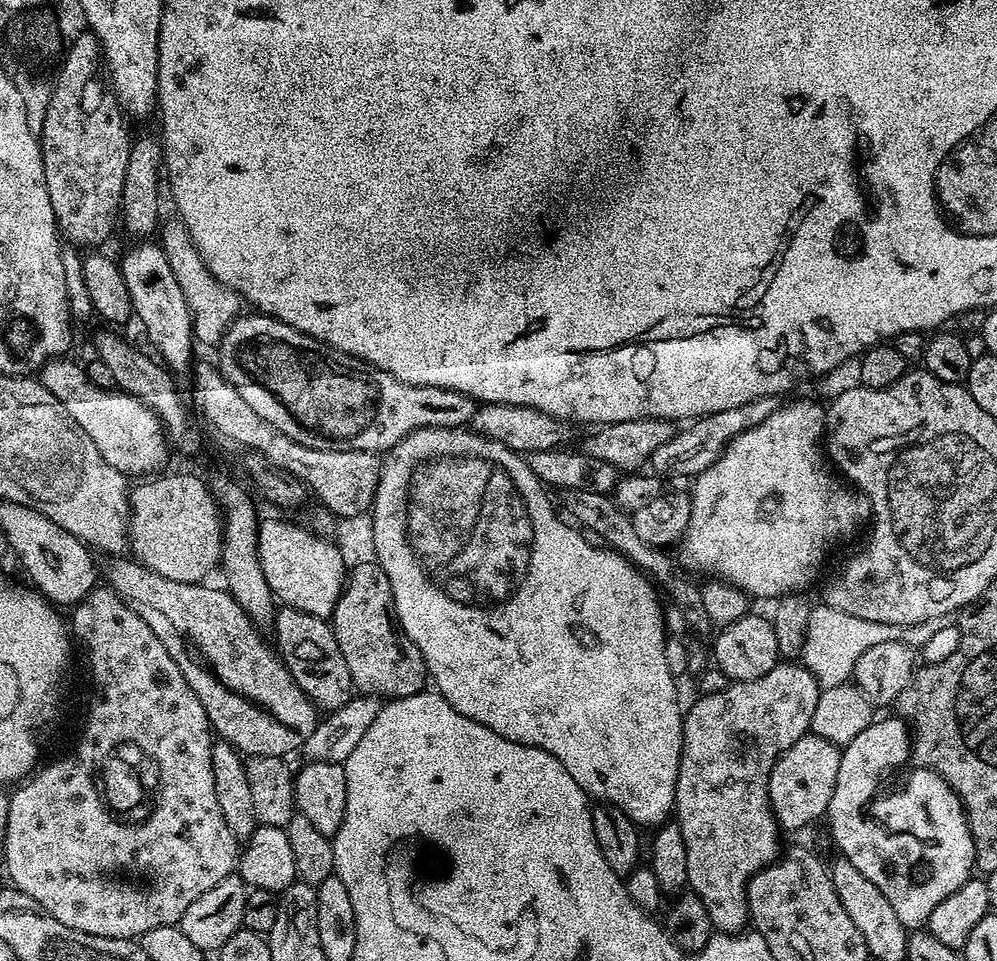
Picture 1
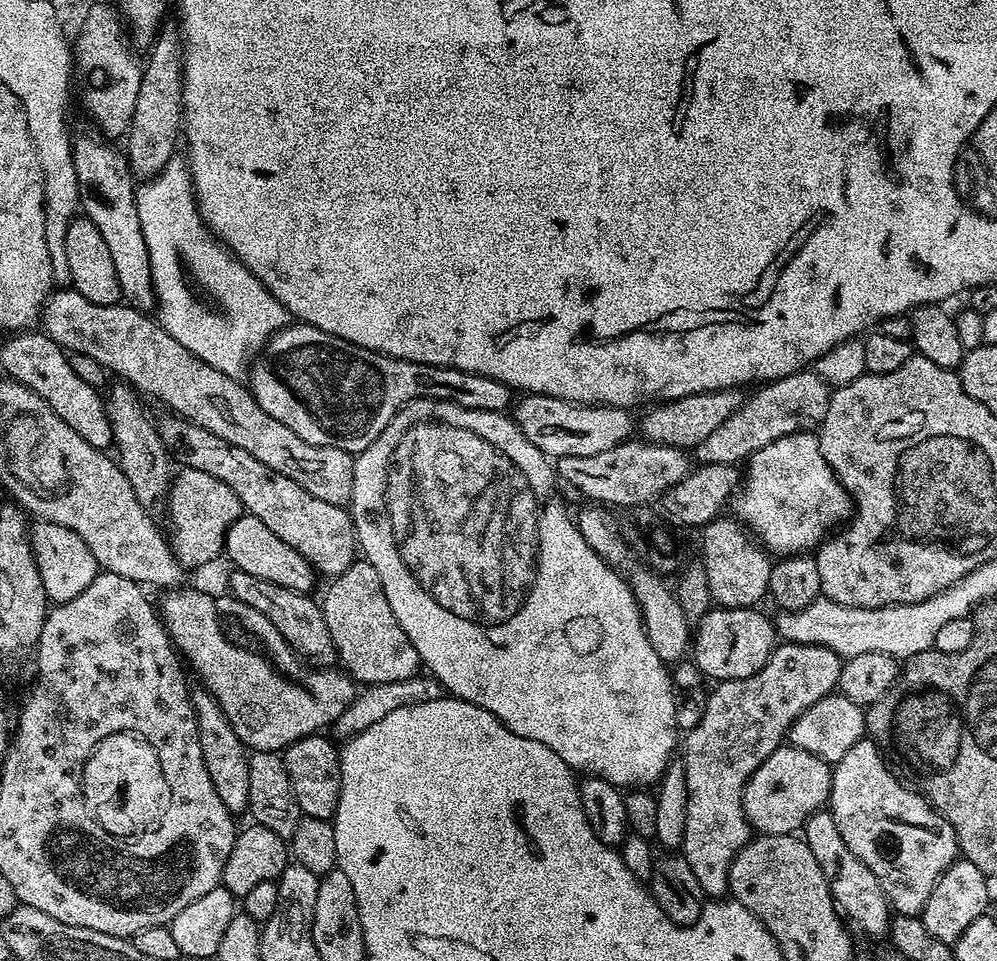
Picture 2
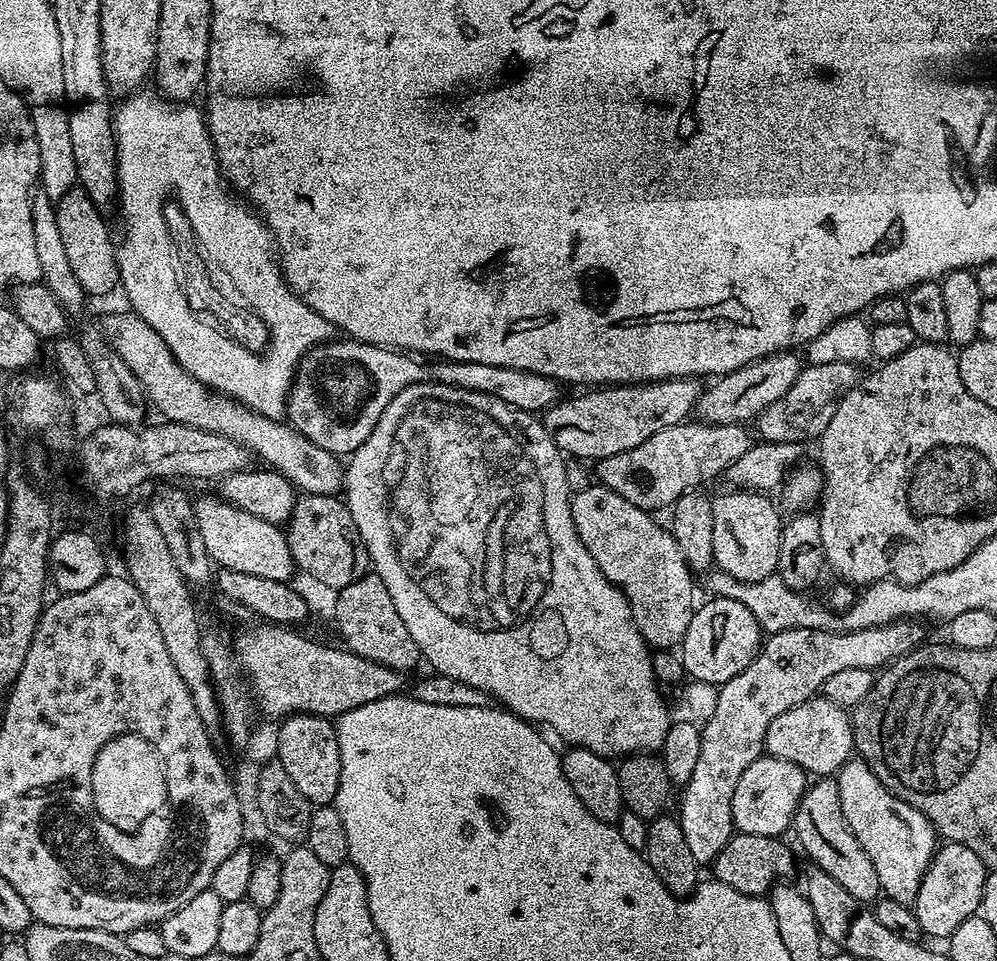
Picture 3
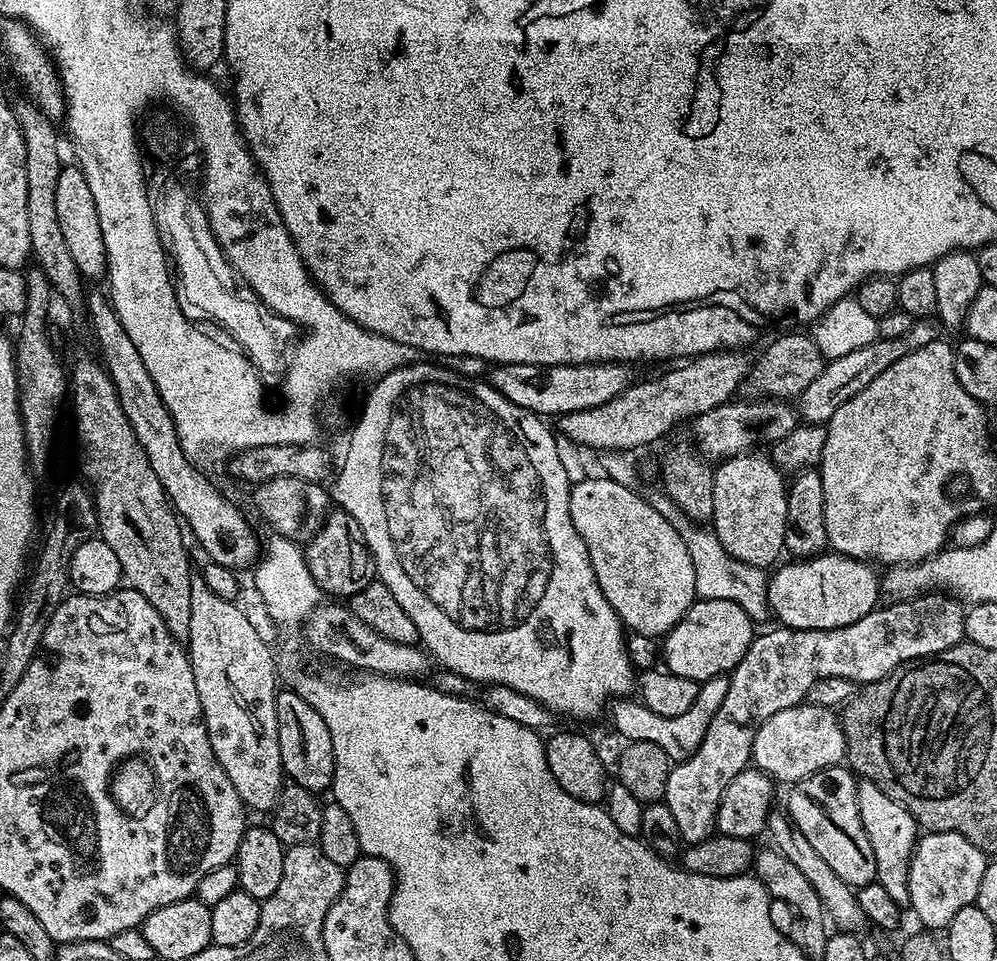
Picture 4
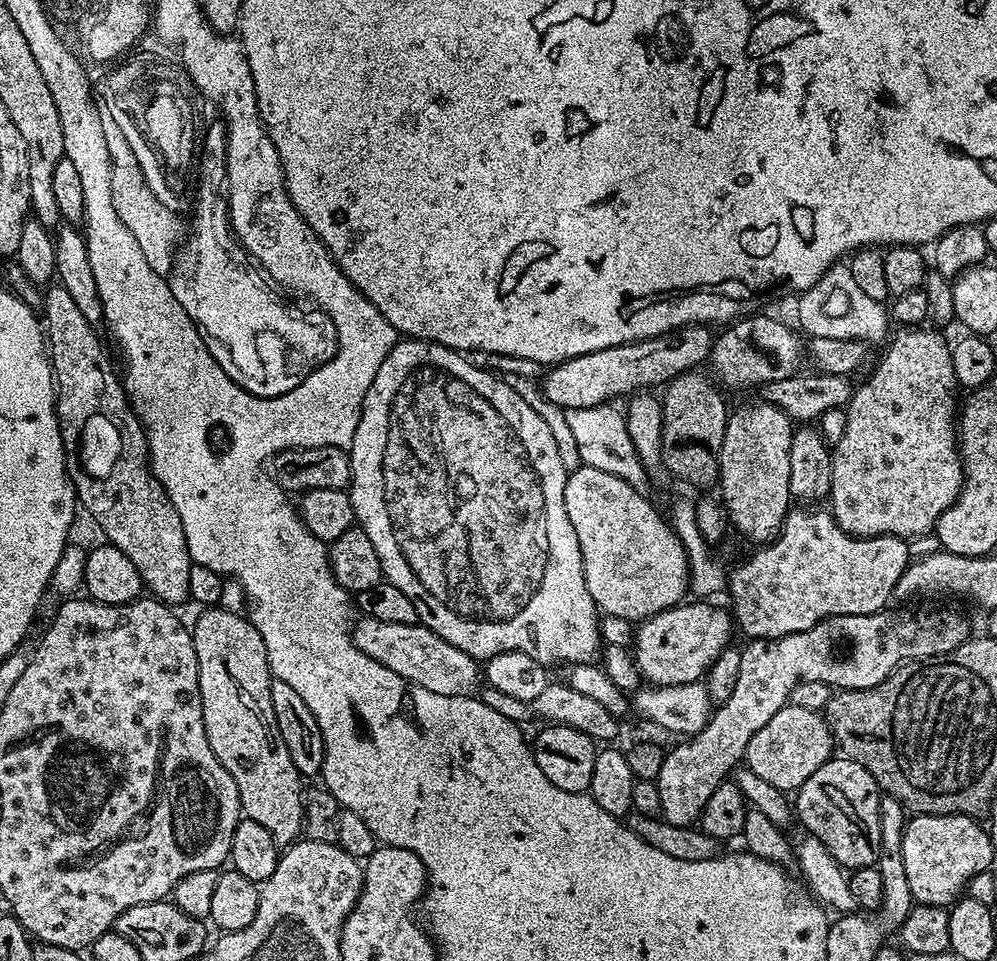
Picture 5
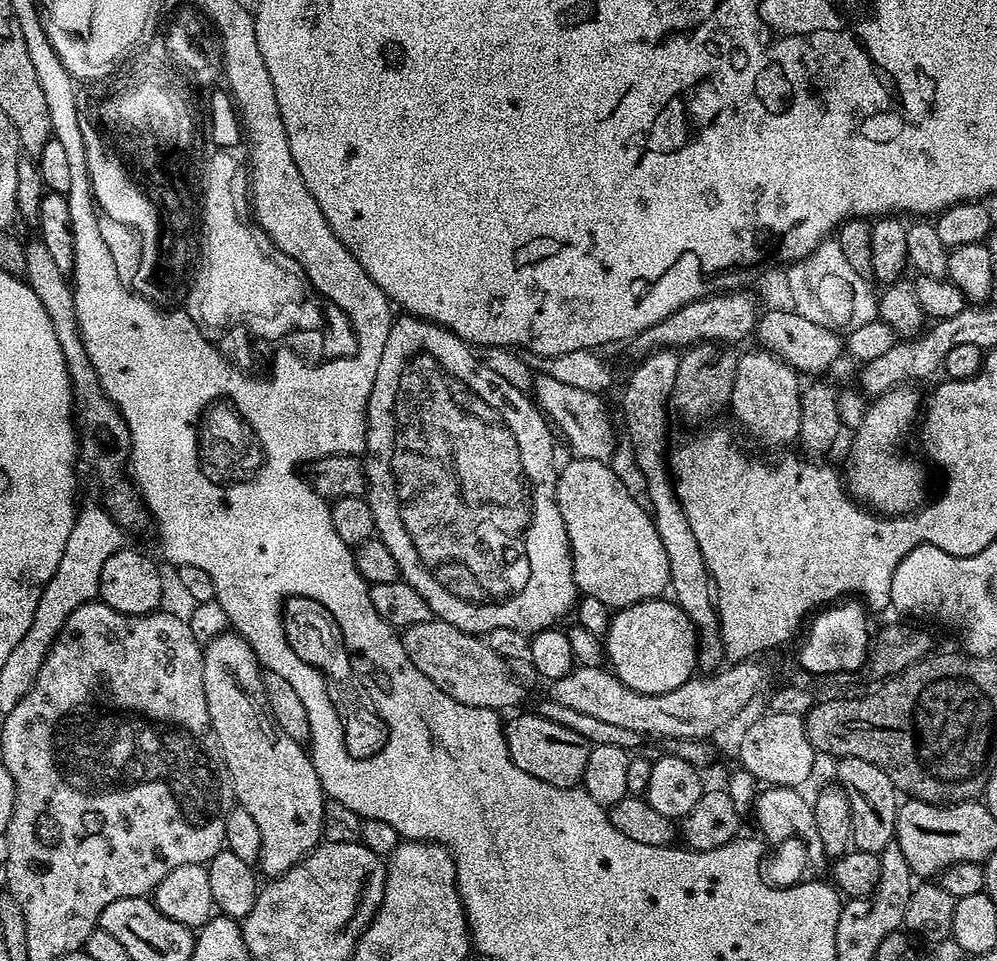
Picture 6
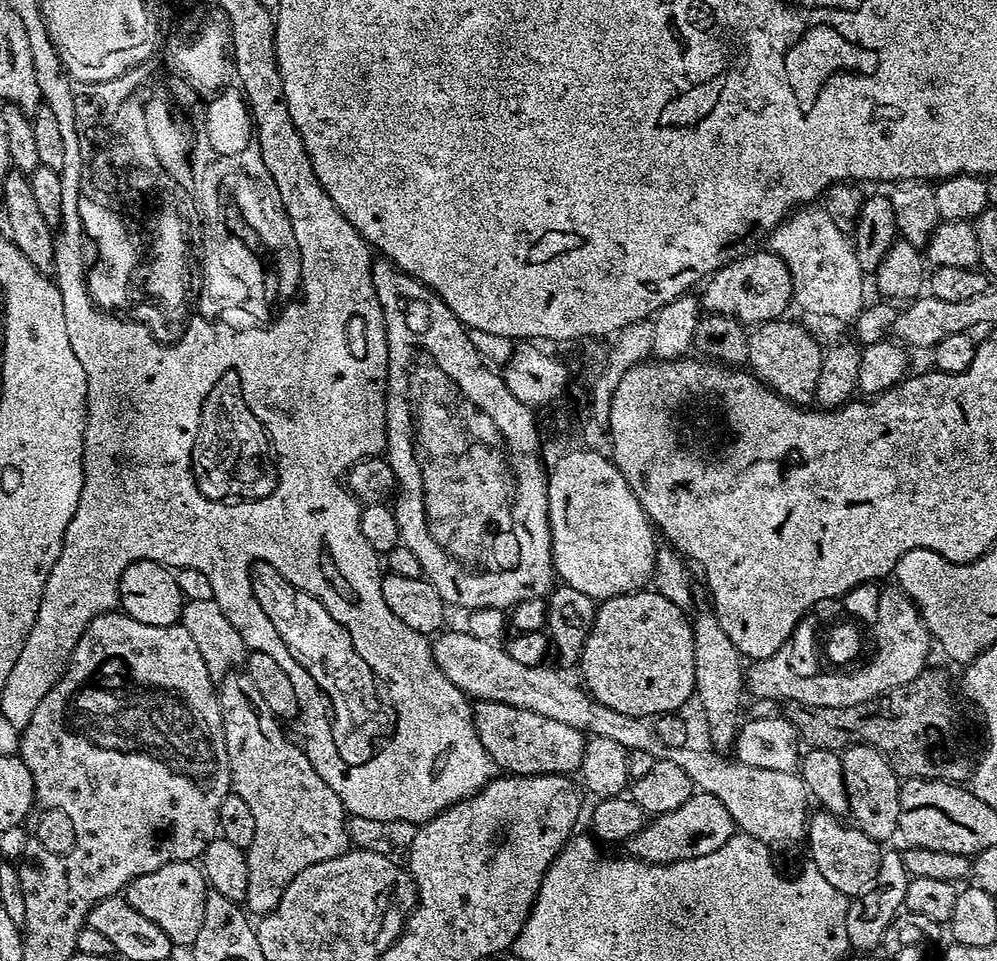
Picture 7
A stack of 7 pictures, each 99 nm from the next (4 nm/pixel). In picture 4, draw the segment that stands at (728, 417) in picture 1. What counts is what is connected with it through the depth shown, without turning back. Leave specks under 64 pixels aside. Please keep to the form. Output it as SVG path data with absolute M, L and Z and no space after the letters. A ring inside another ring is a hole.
M916 318L912 321L912 329L902 334L902 338L893 340L877 338L874 342L870 342L870 346L861 346L859 350L854 350L850 354L842 354L842 358L828 360L822 374L818 374L818 378L814 378L814 382L810 382L810 386L806 386L806 390L798 397L798 411L801 417L810 424L827 425L834 410L838 410L842 402L854 398L858 390L866 390L866 386L870 386L870 382L874 382L874 378L878 378L878 374L882 374L886 366L894 366L898 358L914 354L914 350L918 350L921 346L930 346L930 342L941 339L941 336L941 325L935 319Z

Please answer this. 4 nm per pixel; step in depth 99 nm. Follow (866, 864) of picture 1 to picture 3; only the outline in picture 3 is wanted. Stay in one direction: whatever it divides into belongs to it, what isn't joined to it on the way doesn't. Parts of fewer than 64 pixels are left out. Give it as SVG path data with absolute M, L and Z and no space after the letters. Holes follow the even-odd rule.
M859 758L847 760L835 773L834 779L842 802L842 814L854 838L862 842L862 850L866 850L870 862L874 862L881 893L894 902L915 905L918 886L922 886L922 878L938 847L935 826L918 810L914 810L914 806L888 792Z

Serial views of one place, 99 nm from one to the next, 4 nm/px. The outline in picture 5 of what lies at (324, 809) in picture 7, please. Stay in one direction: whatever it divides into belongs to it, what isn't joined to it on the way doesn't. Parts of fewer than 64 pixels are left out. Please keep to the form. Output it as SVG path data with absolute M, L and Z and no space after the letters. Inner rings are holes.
M208 606L201 612L204 613L197 618L196 625L194 623L191 625L190 631L192 633L192 641L194 642L194 650L198 654L198 682L200 683L200 697L202 698L202 718L206 726L206 738L210 742L210 750L214 750L218 762L222 762L222 766L226 766L226 770L234 778L234 786L238 786L241 813L247 819L258 822L258 826L266 826L266 830L270 830L270 834L277 846L287 846L301 835L304 826L304 800L302 799L302 792L300 796L302 777L300 771L294 766L294 762L290 762L290 750L286 750L286 746L276 730L276 719L270 715L272 711L270 686L274 672L273 669L272 672L268 669L270 667L268 645L262 642L262 634L252 625L251 619L247 615L239 616L236 612L227 612L224 606Z

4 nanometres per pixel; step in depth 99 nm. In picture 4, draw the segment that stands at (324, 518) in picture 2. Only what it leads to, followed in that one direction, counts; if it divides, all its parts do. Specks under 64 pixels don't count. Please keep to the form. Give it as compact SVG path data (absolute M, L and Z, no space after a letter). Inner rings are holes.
M329 511L318 534L314 534L312 540L307 541L304 557L314 582L321 593L328 595L329 592L332 595L329 597L351 598L354 594L358 594L358 590L373 583L372 551L368 549L368 543L362 534L362 526L358 526L358 522L354 522L354 518L346 511Z

